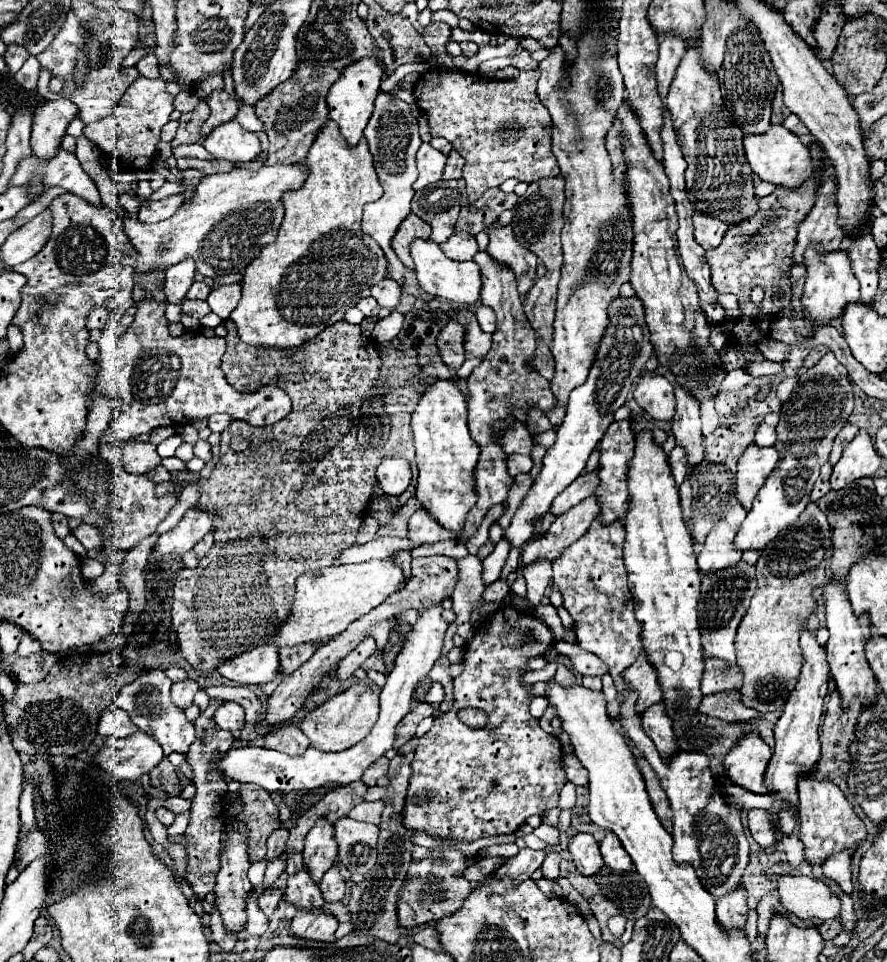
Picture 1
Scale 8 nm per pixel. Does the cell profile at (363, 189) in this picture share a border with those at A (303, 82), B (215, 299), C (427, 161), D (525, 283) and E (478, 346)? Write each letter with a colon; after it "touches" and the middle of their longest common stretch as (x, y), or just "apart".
A: touches (316, 139)
B: touches (238, 301)
C: apart
D: apart
E: apart

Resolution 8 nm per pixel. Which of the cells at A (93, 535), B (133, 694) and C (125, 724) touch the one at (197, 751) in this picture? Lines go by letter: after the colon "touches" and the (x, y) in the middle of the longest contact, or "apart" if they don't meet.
A: apart
B: touches (194, 730)
C: apart

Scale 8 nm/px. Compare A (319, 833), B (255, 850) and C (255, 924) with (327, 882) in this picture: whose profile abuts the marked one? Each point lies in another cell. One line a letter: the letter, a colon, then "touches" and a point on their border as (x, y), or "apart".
A: touches (325, 872)
B: apart
C: apart

